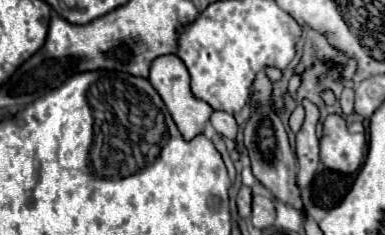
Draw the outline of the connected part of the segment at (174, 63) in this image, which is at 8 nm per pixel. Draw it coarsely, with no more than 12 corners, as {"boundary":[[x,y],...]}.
{"boundary":[[177,56],[157,58],[149,82],[187,142],[205,132],[213,108],[189,90]]}

